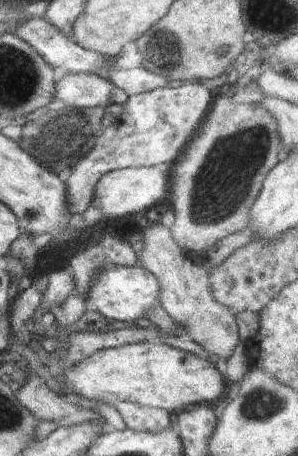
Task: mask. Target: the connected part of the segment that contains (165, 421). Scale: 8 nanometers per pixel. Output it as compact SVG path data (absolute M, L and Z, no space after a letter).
M129 400L118 401L115 407L130 430L158 432L171 425L171 413L158 407L147 407Z

